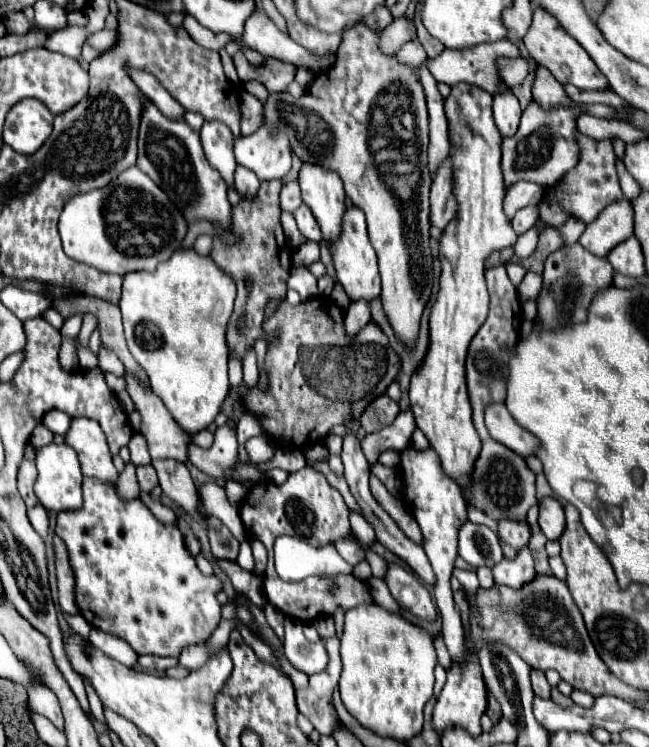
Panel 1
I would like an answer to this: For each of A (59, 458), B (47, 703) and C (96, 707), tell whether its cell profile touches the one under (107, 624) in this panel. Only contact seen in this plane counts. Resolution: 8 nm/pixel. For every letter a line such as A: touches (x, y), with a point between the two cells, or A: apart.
A: touches (82, 499)
B: apart
C: apart

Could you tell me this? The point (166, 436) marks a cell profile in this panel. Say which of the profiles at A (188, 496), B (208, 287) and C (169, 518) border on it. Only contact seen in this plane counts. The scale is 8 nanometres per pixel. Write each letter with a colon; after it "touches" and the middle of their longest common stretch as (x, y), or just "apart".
A: touches (171, 458)
B: touches (166, 407)
C: apart

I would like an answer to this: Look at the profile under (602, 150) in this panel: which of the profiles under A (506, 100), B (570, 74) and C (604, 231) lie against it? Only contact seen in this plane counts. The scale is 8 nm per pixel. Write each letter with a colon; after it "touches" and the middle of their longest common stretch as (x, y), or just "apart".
A: apart
B: apart
C: touches (604, 208)

